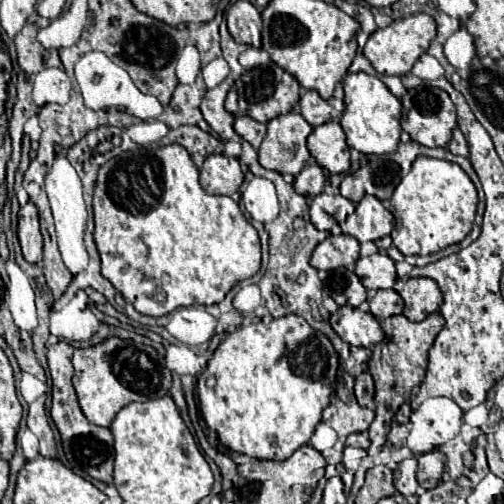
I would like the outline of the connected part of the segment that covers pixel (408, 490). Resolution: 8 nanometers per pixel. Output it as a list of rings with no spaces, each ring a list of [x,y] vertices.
[[[416,457],[404,459],[398,465],[398,469],[394,471],[394,485],[396,485],[398,493],[404,495],[404,497],[416,493],[416,487],[418,487],[418,481],[416,481]]]

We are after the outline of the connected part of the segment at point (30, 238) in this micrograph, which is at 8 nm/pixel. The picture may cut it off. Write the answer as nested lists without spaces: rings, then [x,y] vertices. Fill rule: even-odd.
[[[28,201],[18,215],[18,239],[28,263],[42,263],[42,235],[38,227],[38,207]]]

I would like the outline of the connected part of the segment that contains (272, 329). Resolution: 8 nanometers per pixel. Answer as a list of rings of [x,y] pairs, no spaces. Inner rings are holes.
[[[284,315],[280,319],[242,325],[218,345],[204,373],[197,378],[200,413],[210,431],[214,431],[228,449],[264,461],[284,461],[296,449],[310,443],[316,425],[322,421],[324,409],[330,405],[338,371],[338,353],[330,339],[316,331],[300,315]]]

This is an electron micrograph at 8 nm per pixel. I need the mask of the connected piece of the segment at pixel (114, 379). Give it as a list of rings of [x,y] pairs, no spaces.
[[[110,337],[96,347],[76,349],[72,357],[72,365],[74,365],[72,383],[82,413],[90,423],[98,427],[110,427],[116,413],[128,403],[132,401],[144,403],[148,401],[150,393],[154,393],[154,399],[166,397],[172,389],[172,371],[166,367],[164,355],[160,355],[150,345],[134,343],[132,339]]]

